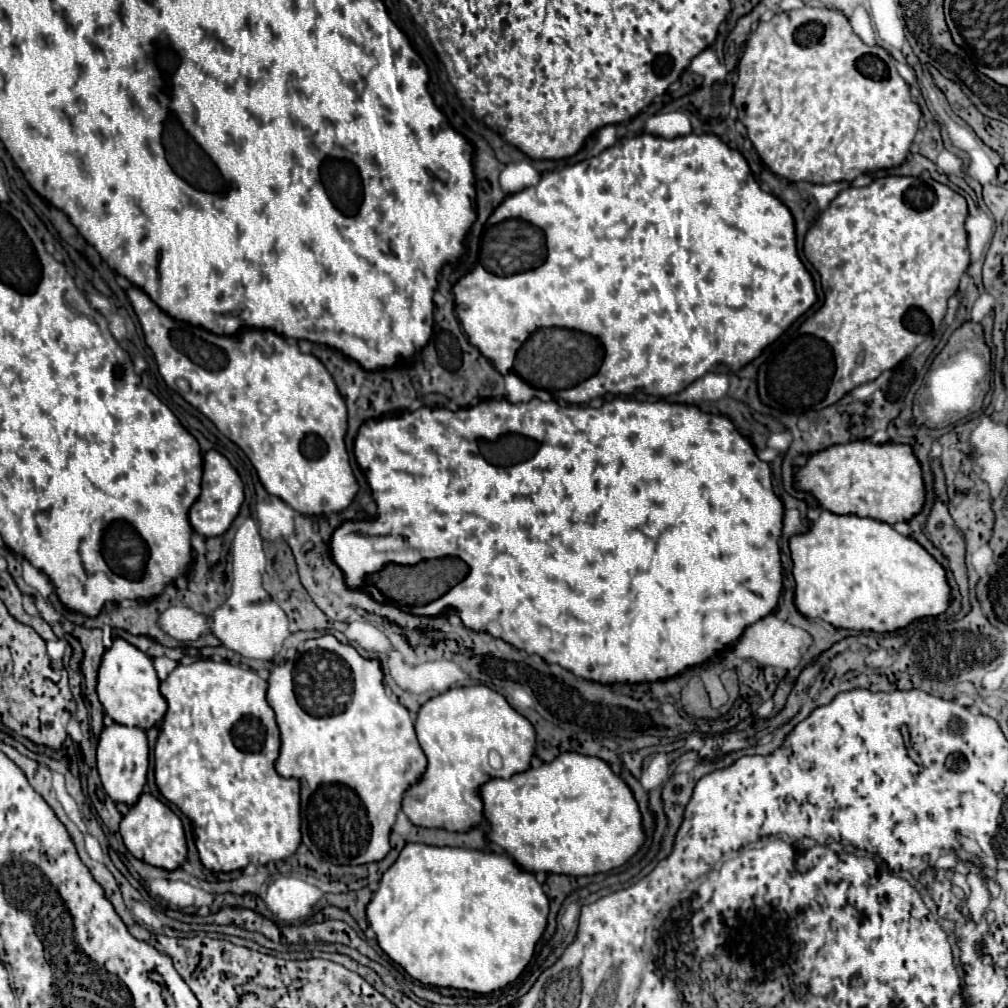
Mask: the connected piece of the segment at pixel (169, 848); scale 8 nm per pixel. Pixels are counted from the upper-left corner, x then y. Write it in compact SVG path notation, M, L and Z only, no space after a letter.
M143 793L139 797L137 805L133 805L129 809L129 813L123 817L121 837L125 841L125 847L137 859L141 859L153 867L161 867L165 871L179 869L187 859L187 843L185 843L181 819L167 805L163 805L159 799L155 799L149 793Z

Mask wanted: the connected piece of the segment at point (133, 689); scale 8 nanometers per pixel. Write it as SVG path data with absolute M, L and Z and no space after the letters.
M115 639L111 649L105 651L99 669L97 693L99 701L105 707L105 713L119 725L151 729L161 723L167 711L167 701L159 693L159 677L153 669L153 659L137 647L133 647L131 643L127 643L125 639Z

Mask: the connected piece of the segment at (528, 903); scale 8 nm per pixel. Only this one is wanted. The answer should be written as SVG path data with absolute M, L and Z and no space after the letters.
M407 843L403 847L397 861L383 873L379 889L373 893L373 899L367 905L367 919L369 919L371 929L377 935L379 947L397 965L401 965L413 979L421 981L423 985L431 985L431 987L453 987L453 989L465 989L465 991L473 991L473 993L497 991L497 989L509 985L511 981L515 981L523 973L523 969L533 959L535 945L547 927L547 917L549 917L549 899L547 899L543 887L537 883L537 879L531 871L521 869L507 853L483 853L483 851L473 851L473 849L433 847L433 845L421 845L421 843Z

